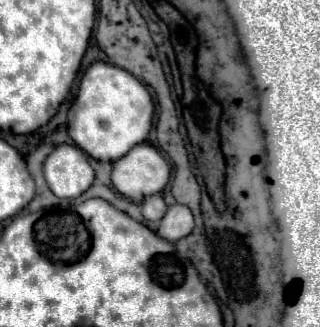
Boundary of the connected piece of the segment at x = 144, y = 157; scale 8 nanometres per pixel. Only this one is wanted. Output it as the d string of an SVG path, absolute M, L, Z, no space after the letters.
M148 143L132 147L112 163L112 183L118 193L142 203L148 195L160 193L170 179L170 165L160 151Z

